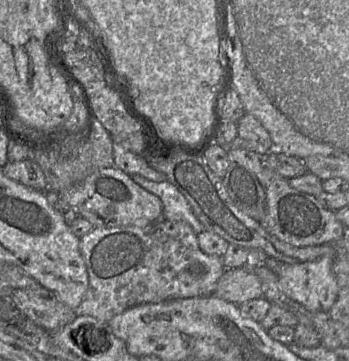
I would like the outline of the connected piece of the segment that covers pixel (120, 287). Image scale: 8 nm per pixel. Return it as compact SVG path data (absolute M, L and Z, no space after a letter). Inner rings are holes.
M163 215L158 220L143 227L135 225L125 227L94 227L89 233L80 238L79 248L88 272L88 289L82 302L74 311L77 316L92 316L103 322L109 322L115 315L140 304L213 295L218 280L226 270L221 257L206 254L201 250L198 236L187 222L169 221Z

